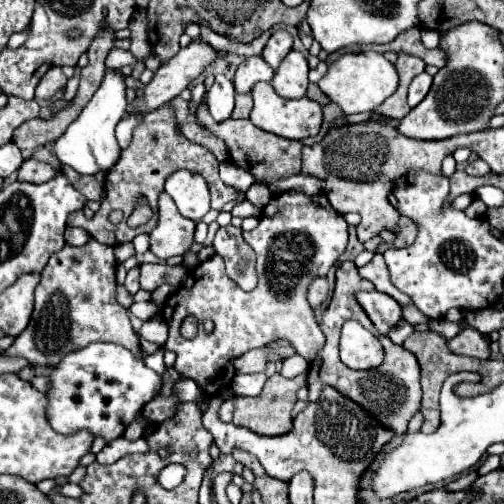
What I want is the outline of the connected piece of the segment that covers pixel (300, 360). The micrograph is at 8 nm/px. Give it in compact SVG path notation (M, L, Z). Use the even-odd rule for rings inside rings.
M295 354L291 358L285 358L283 364L281 364L281 374L287 376L287 378L293 378L293 376L301 374L303 370L305 370L305 358L299 356L299 354Z

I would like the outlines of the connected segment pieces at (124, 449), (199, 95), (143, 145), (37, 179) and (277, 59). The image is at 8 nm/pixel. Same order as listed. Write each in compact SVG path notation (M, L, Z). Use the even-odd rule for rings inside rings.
M117 438L113 442L109 442L99 454L97 454L97 462L99 464L113 464L117 462L121 456L131 454L131 452L147 452L147 442L143 438L129 442L127 438Z
M197 82L197 86L193 86L193 88L191 88L191 100L189 100L189 114L195 114L195 110L197 110L199 102L203 100L203 96L205 96L205 86L203 86L203 82Z
M165 104L165 106L157 108L155 112L149 112L145 116L143 124L135 128L131 146L121 152L121 160L107 172L107 176L105 176L107 196L101 202L101 208L95 212L93 218L87 218L83 214L83 210L77 210L77 212L69 214L67 226L79 226L79 228L87 230L91 234L91 238L95 238L103 244L109 244L109 246L129 242L141 232L151 232L157 226L155 216L153 216L153 222L143 224L139 228L129 228L127 226L127 216L131 214L137 196L145 196L149 200L151 208L153 208L153 214L157 214L157 198L163 192L163 184L171 176L171 172L177 172L177 170L189 170L189 172L197 172L203 176L210 190L212 209L221 211L224 204L234 201L237 198L237 191L224 184L220 179L219 162L215 160L215 156L209 150L205 150L203 146L187 140L181 134L177 134L175 126L177 126L177 122L175 122L175 112L173 112L171 104ZM113 210L121 210L125 214L125 220L115 224L115 226L109 222L109 214Z
M25 160L19 170L17 170L17 182L31 182L31 184L41 184L53 178L57 174L49 164L37 162L37 160Z
M277 30L277 32L273 32L271 34L271 38L269 38L269 42L265 44L265 48L263 48L263 60L275 70L275 68L279 68L279 64L281 64L281 60L287 56L287 52L293 48L293 38L291 38L291 34L287 32L287 30Z

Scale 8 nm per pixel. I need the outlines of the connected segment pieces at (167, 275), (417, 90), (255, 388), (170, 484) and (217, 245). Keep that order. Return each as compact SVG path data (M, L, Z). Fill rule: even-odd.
M141 264L141 288L153 292L161 284L179 286L185 278L187 270L183 266L167 266L167 264Z
M421 72L419 76L413 78L411 86L409 86L409 106L417 106L429 92L429 86L431 86L431 76L427 72Z
M257 372L257 374L237 374L233 378L233 382L231 382L231 390L237 396L241 396L241 394L243 396L257 396L263 390L265 380L267 380L265 372Z
M169 464L165 470L161 470L159 482L163 484L163 488L175 488L175 486L179 486L179 482L183 482L185 472L187 470L183 464Z
M223 226L217 230L213 248L225 260L227 276L235 280L243 290L253 290L257 286L255 274L255 252L241 236L241 228Z

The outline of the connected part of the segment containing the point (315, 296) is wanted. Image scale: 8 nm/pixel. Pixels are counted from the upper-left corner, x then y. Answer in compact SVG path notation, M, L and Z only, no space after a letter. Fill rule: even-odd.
M317 278L311 286L309 286L309 302L313 308L319 308L327 296L329 296L329 286L327 286L327 280L325 278Z

